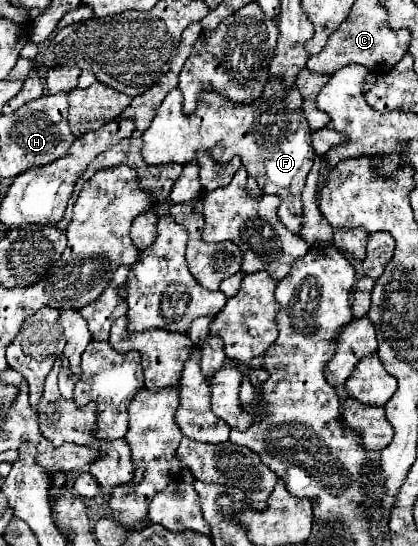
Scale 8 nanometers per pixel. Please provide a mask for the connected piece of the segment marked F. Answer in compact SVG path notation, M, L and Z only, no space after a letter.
M272 76L260 94L260 100L254 100L252 104L234 104L226 96L206 90L200 92L196 112L192 114L182 112L182 92L180 88L174 88L158 106L142 140L146 164L186 164L196 160L198 150L212 152L212 156L224 164L238 154L248 176L256 176L260 190L280 196L282 206L278 206L278 218L288 230L298 234L302 224L300 196L316 156L310 144L310 128L302 114L302 96L296 86L284 88L284 82L278 76Z

